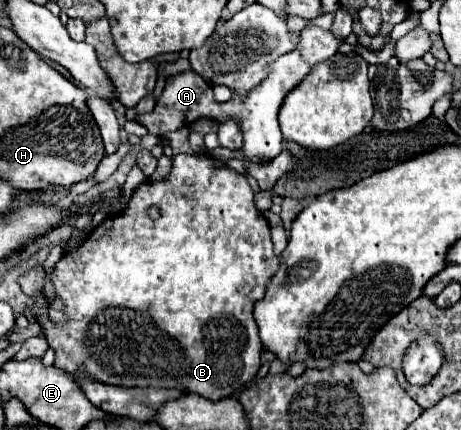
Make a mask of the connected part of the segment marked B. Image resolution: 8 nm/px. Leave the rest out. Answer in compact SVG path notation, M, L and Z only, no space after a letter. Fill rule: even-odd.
M175 155L173 157L173 169L167 179L163 181L145 181L131 197L129 207L105 219L93 233L87 237L87 241L63 255L63 259L55 265L53 271L53 283L57 289L57 297L65 303L65 313L69 317L69 323L63 329L57 329L53 323L47 323L43 327L43 333L49 341L49 347L55 349L55 365L67 371L69 375L77 377L79 365L87 367L87 373L95 377L101 383L107 385L119 385L119 387L155 387L155 389L177 389L183 393L195 393L211 401L219 401L223 397L229 397L235 389L243 387L247 381L251 381L259 371L259 355L261 355L261 341L257 333L257 325L253 319L253 305L263 297L265 283L269 277L277 271L279 257L275 257L273 241L271 241L271 229L261 211L257 211L253 203L253 191L245 179L245 175L235 173L227 169L223 163L209 159L209 155ZM151 205L157 205L161 209L161 217L157 221L151 221L147 217L147 209ZM113 307L133 309L133 311L113 311ZM159 331L163 333L163 343L155 341L159 337ZM165 333L173 337L181 349L165 349Z

